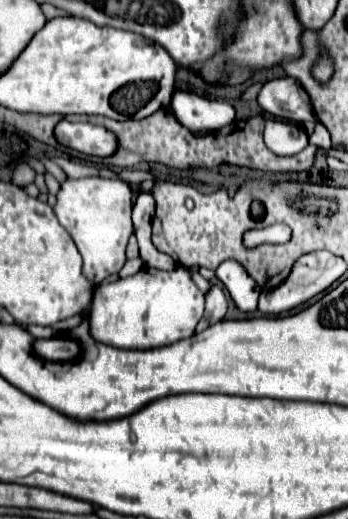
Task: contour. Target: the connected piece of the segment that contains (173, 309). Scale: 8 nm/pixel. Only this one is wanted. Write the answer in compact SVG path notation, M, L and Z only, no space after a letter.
M144 266L130 278L96 286L88 322L90 336L96 342L128 350L148 350L190 338L202 314L204 294L196 288L186 270L178 266L176 270L164 272Z

